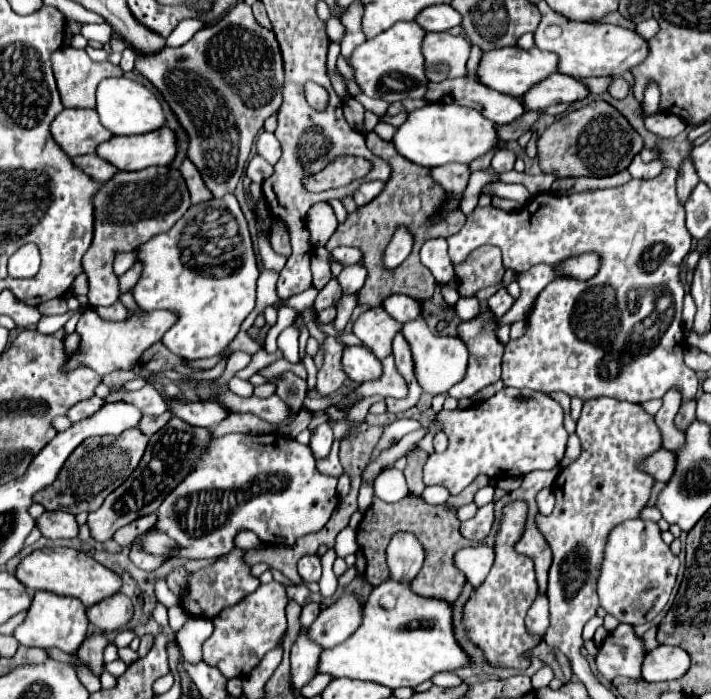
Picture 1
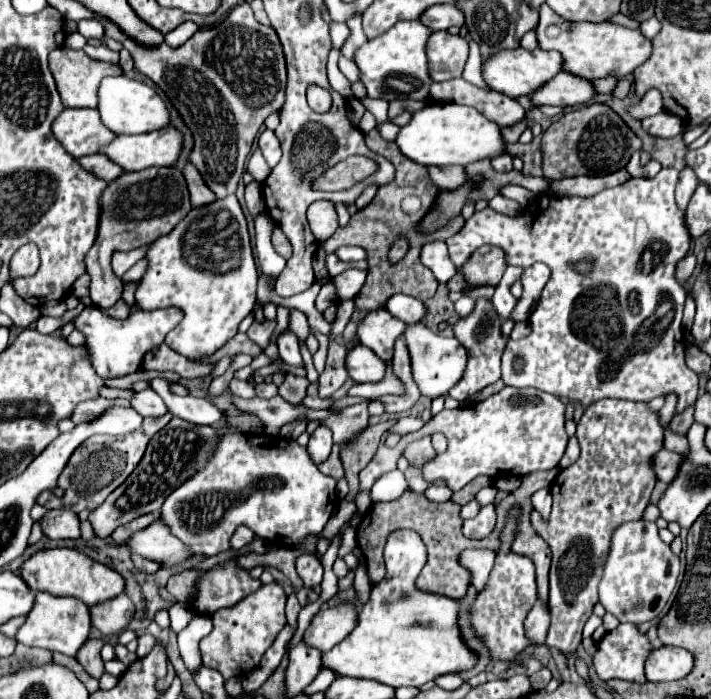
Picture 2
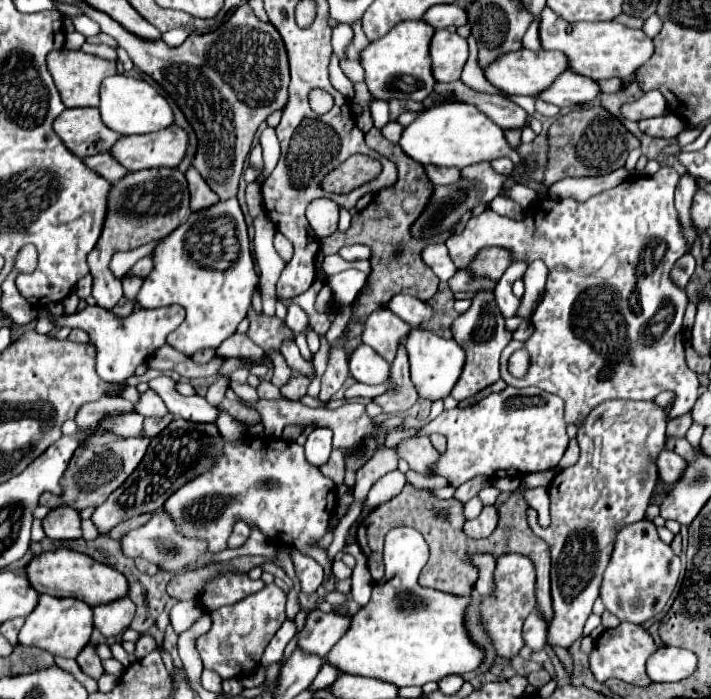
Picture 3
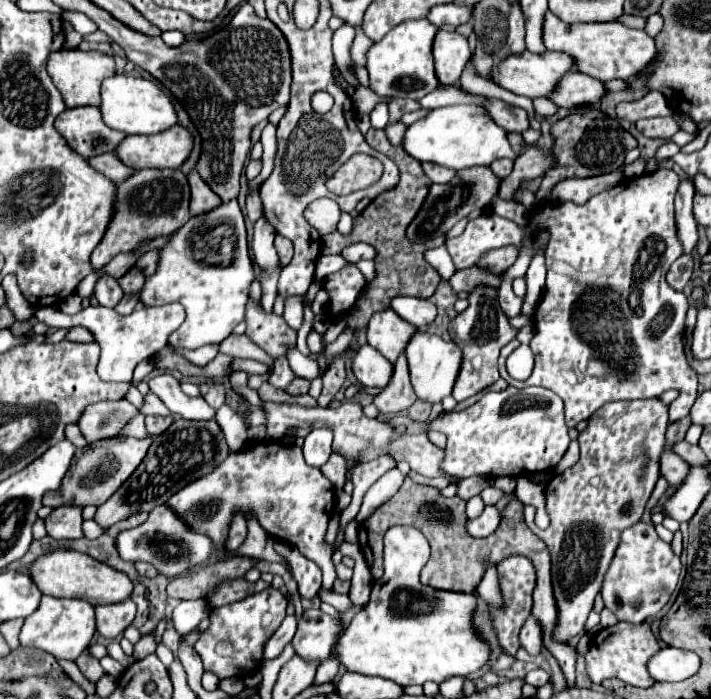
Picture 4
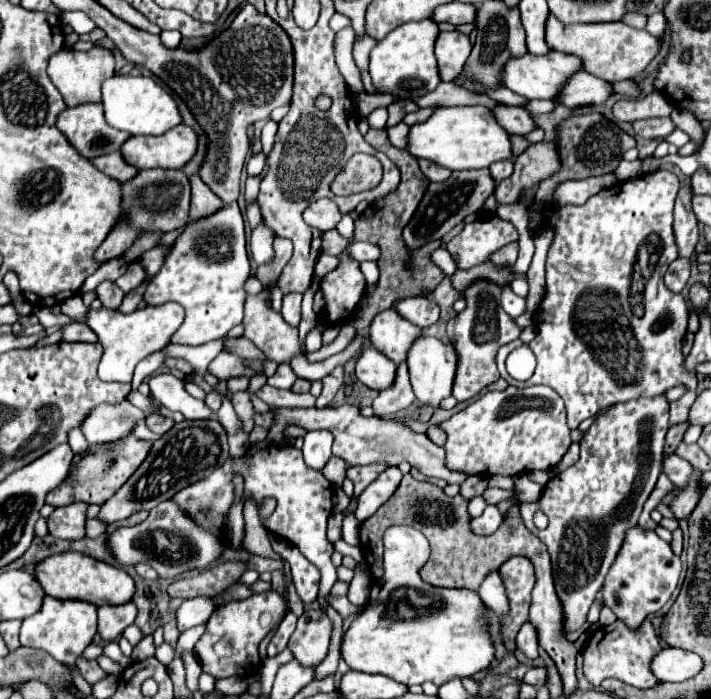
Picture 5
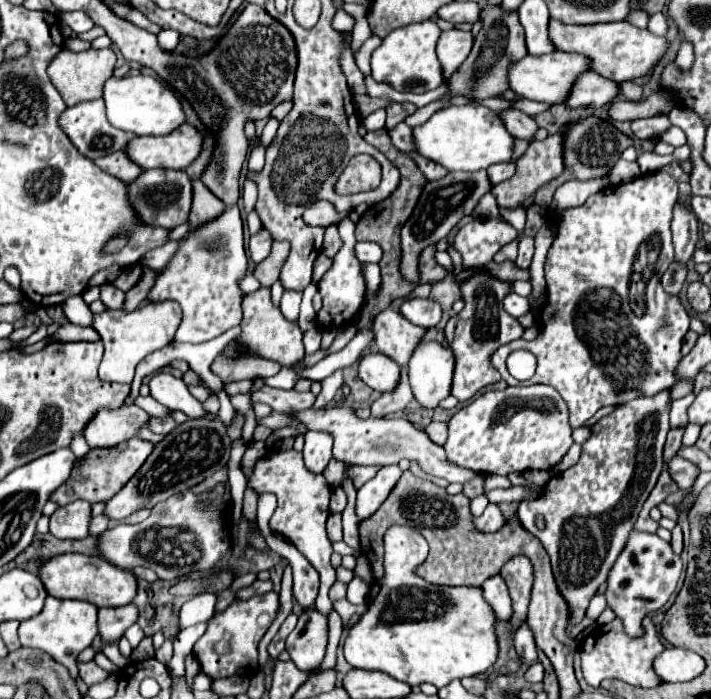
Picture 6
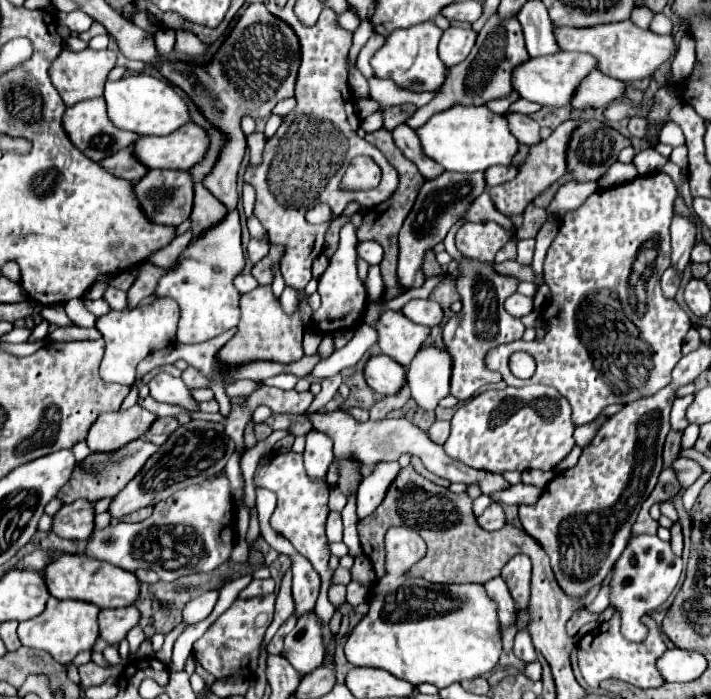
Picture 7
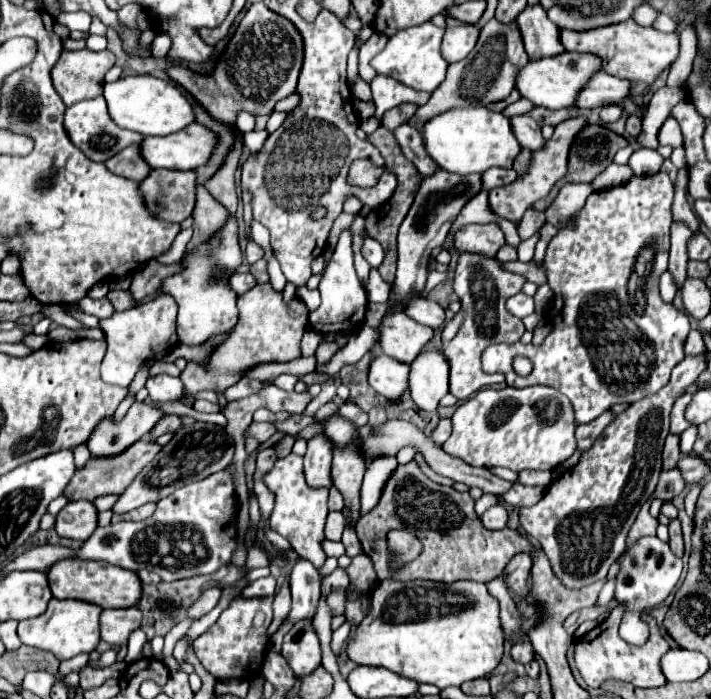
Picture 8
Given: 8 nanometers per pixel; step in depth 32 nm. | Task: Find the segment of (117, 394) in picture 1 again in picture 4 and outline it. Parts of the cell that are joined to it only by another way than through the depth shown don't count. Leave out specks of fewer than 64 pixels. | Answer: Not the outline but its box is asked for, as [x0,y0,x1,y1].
[140,392,170,416]

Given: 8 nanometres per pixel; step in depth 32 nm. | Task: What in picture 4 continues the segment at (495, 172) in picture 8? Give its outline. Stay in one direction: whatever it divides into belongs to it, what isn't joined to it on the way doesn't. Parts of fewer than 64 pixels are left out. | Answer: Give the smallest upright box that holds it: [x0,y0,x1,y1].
[490,158,514,178]

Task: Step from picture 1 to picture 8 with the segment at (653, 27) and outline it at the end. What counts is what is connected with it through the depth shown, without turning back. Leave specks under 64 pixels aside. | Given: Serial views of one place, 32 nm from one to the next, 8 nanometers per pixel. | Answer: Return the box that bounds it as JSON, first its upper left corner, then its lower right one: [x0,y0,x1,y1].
[652,14,676,32]

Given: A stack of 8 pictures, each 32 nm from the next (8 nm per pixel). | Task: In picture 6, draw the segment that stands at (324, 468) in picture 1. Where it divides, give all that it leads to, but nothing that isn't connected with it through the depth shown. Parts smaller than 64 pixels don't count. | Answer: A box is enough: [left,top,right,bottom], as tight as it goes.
[324,460,344,488]

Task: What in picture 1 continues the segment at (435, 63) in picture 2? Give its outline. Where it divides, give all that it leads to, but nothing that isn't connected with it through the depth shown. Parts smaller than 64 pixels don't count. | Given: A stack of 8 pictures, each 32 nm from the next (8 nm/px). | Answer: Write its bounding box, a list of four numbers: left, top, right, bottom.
[422,32,470,82]

